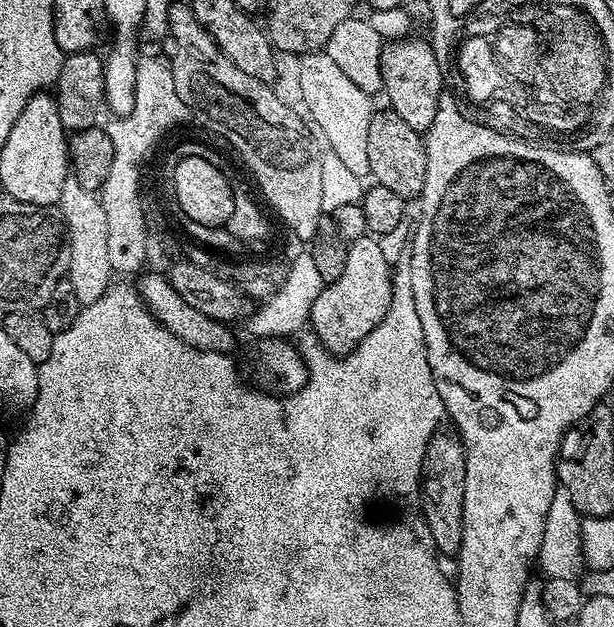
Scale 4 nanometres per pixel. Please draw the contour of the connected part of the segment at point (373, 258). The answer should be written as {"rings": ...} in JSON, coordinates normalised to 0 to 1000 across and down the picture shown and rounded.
{"rings":[[[599,373],[570,384],[555,443],[528,456],[510,482],[503,517],[507,523],[513,522],[518,547],[541,565],[573,561],[578,550],[598,537],[601,526],[621,515],[634,494],[638,432],[640,424],[627,418],[612,378]]]}

